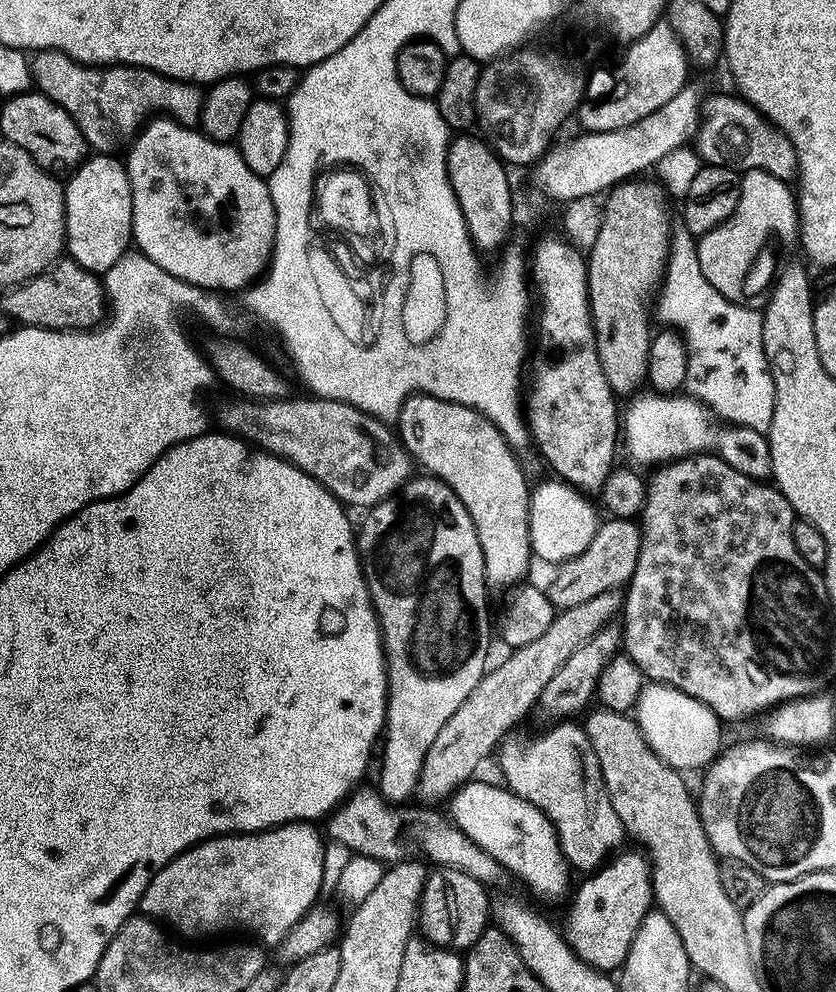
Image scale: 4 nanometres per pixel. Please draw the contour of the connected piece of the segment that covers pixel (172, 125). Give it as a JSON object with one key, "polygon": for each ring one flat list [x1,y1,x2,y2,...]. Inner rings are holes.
{"polygon":[[152,118,136,133,136,139,132,141,127,152,126,167,128,181,132,187,132,235,135,247,139,251,149,256,158,266,162,266,162,270,166,270,174,278,205,290,215,290,220,294,232,292,235,288,247,289,249,285,265,275,268,261,272,258,272,243,276,237,274,202,270,198,267,179,257,176,254,170,246,164,239,147,228,142,209,140,203,132,196,128,183,128,178,121,171,118]]}

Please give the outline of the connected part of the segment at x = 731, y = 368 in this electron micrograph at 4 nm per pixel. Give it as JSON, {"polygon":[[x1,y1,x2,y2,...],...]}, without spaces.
{"polygon":[[687,230,673,231,668,265,654,300,654,316,684,337,688,347,687,395,699,400,725,425,767,433,774,418,774,382,762,346,764,317,755,308,730,302,706,282,706,274,698,266,696,240]]}

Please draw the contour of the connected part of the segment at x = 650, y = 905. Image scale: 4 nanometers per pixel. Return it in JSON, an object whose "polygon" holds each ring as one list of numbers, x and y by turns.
{"polygon":[[620,850,615,853,599,870,591,873,580,884,580,889,573,898,573,908,568,912,568,932,566,928,566,939,568,944,592,968,611,973,623,965,628,956,630,946,634,942,634,934,641,922,648,917,654,908,654,897,652,895,652,866,643,851,624,852]]}

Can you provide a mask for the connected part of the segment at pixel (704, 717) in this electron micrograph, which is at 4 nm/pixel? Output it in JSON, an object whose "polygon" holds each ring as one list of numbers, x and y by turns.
{"polygon":[[647,683,639,694,634,709,634,719,650,750,658,754,677,770,700,768,716,759,720,745,720,727,722,722,701,700,690,698,684,691,668,684]]}

